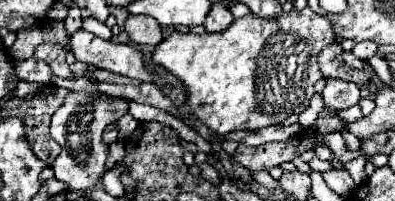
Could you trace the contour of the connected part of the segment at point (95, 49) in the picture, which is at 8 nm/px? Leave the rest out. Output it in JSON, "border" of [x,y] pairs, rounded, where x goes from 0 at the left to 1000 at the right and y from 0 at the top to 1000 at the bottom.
{"border":[[[200,149],[180,179],[185,269],[195,299],[215,318],[246,318],[261,348],[276,348],[286,368],[347,388],[357,408],[387,408],[418,428],[418,398],[403,368],[387,368],[372,348],[362,269],[322,219],[296,219],[281,199],[256,199],[230,159]]]}

